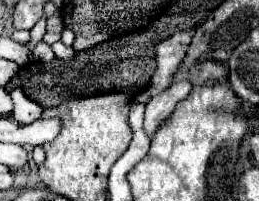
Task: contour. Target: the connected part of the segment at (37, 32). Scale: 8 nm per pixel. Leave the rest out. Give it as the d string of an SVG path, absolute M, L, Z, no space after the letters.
M42 17L42 19L36 23L36 27L30 31L30 41L26 43L26 47L28 47L30 51L34 51L34 47L42 41L42 37L44 37L44 33L46 33L46 29L44 29L44 27L46 27L46 21L44 21L44 19L46 19L46 17Z

